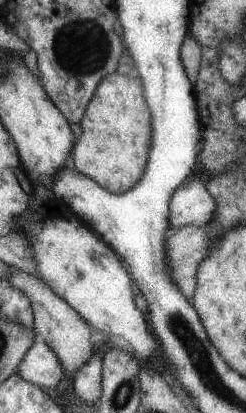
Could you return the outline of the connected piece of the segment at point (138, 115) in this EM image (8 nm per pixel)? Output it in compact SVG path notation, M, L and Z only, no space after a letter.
M112 72L104 75L84 108L79 121L80 137L70 153L76 173L90 177L113 194L121 194L139 183L151 151L151 109L138 77Z

